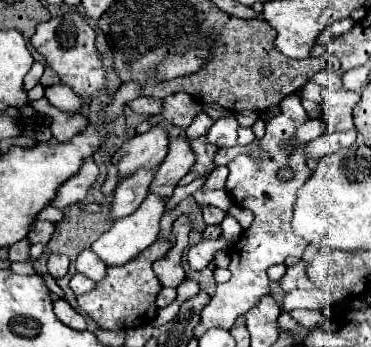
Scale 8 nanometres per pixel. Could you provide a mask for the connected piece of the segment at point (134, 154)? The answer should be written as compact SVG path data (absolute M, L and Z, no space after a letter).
M162 126L128 140L114 156L112 164L118 168L118 178L132 176L138 168L158 168L168 154L168 136Z

